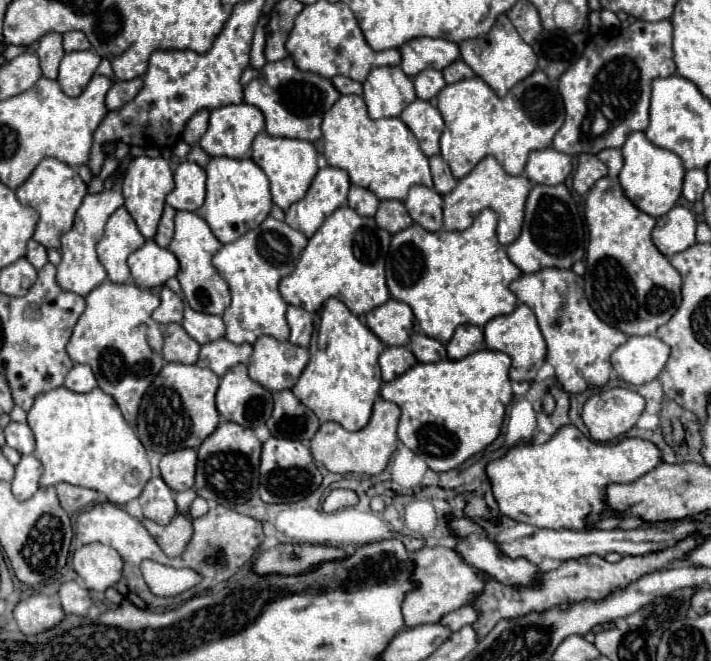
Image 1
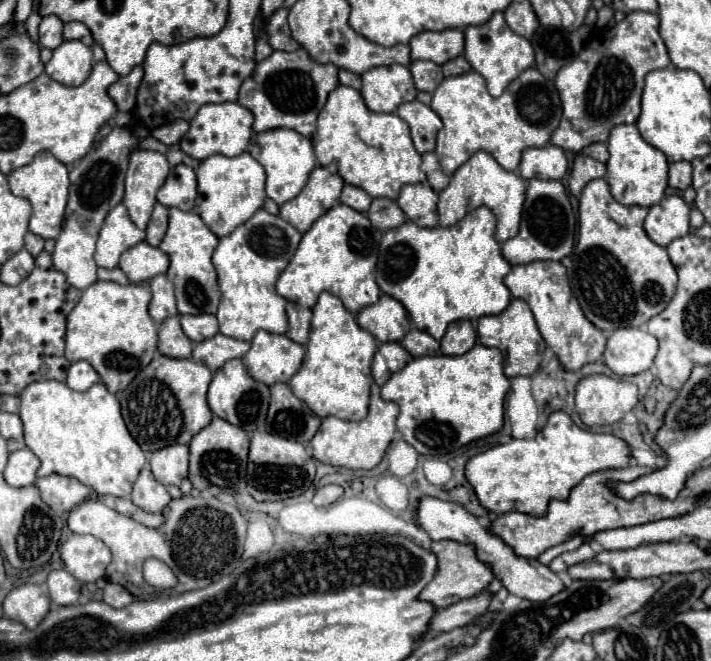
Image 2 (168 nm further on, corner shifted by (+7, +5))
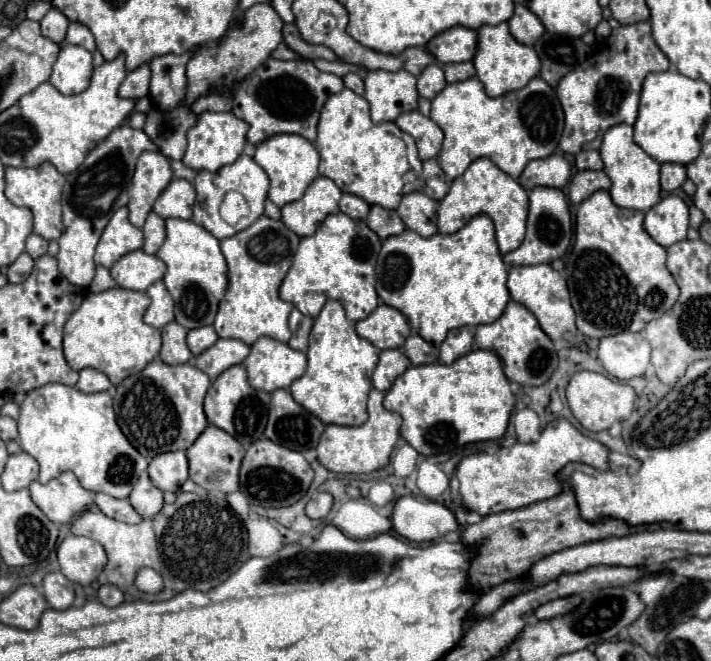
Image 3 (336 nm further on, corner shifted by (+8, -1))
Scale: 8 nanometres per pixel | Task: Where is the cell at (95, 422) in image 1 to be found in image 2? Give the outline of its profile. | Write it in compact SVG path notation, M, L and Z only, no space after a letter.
M35 381L25 387L21 393L21 421L25 431L25 445L39 457L41 467L37 471L37 477L47 477L51 473L75 477L87 487L95 489L99 495L115 495L115 497L129 497L131 487L145 465L145 453L137 445L137 441L131 437L131 433L125 429L125 421L121 417L119 401L113 393L105 389L103 383L93 385L91 389L79 393L67 387L63 381Z

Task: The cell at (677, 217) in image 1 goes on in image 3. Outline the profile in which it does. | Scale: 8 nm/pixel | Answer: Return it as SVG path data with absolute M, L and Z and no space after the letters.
M678 195L664 197L650 211L646 211L644 229L662 247L670 247L686 239L688 205Z

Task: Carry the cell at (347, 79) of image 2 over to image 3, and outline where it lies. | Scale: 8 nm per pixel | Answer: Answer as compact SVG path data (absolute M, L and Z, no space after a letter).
M348 73L348 75L344 75L344 85L346 85L348 89L352 89L356 95L362 95L362 93L364 93L364 81L362 81L362 77L360 77L358 73Z

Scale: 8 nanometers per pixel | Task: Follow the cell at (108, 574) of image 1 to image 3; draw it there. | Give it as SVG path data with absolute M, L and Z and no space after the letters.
M68 535L58 547L58 563L62 575L78 585L90 585L106 567L104 547L88 537Z

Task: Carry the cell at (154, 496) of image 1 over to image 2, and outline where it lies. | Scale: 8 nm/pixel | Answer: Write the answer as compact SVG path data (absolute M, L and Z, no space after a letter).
M145 465L139 473L139 479L133 485L133 493L131 493L131 501L141 507L143 511L149 513L161 513L165 505L169 505L171 495L167 493L165 485L161 485L159 481L155 481L151 467Z

